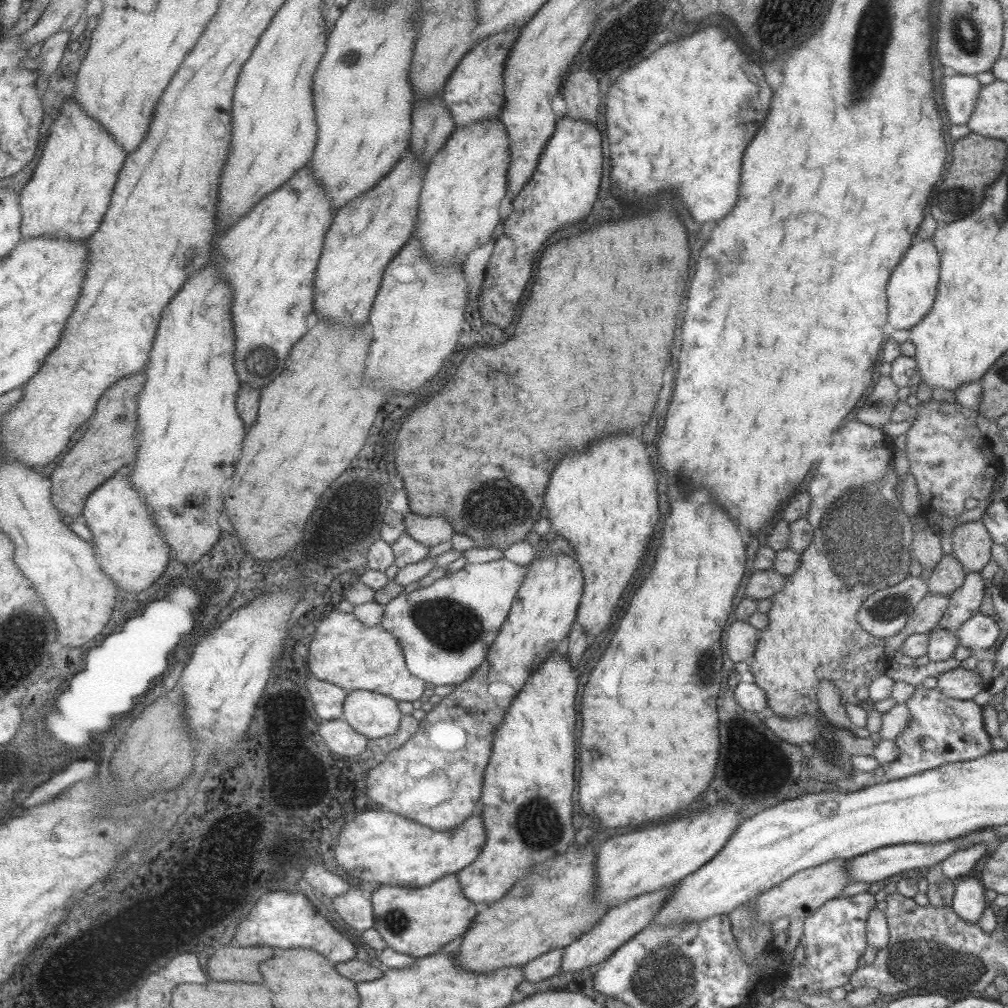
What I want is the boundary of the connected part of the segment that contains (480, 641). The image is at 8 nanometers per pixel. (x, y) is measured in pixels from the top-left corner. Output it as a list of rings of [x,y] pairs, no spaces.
[[[507,557],[489,563],[467,564],[457,572],[445,574],[428,587],[400,594],[392,600],[384,612],[383,628],[397,637],[406,663],[415,676],[428,682],[430,686],[456,686],[469,679],[489,658],[489,649],[507,622],[518,592],[528,578],[528,572],[529,565],[520,566],[507,560]]]

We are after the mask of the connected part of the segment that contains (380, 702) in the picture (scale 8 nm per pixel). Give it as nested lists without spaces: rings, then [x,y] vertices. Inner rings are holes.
[[[371,690],[350,691],[345,701],[344,719],[367,738],[391,736],[399,730],[403,718],[397,701]]]

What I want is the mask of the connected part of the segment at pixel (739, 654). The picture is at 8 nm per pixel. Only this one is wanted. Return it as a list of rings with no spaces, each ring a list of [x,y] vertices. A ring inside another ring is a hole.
[[[734,621],[725,632],[726,655],[734,662],[750,661],[759,631],[747,621]]]

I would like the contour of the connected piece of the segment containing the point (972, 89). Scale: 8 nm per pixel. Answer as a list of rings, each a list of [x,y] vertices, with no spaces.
[[[945,72],[941,77],[941,100],[943,100],[943,108],[945,108],[945,114],[947,114],[947,122],[949,124],[966,124],[968,121],[970,112],[975,106],[975,100],[977,100],[977,92],[982,88],[978,80],[973,75],[961,75],[957,73]]]

